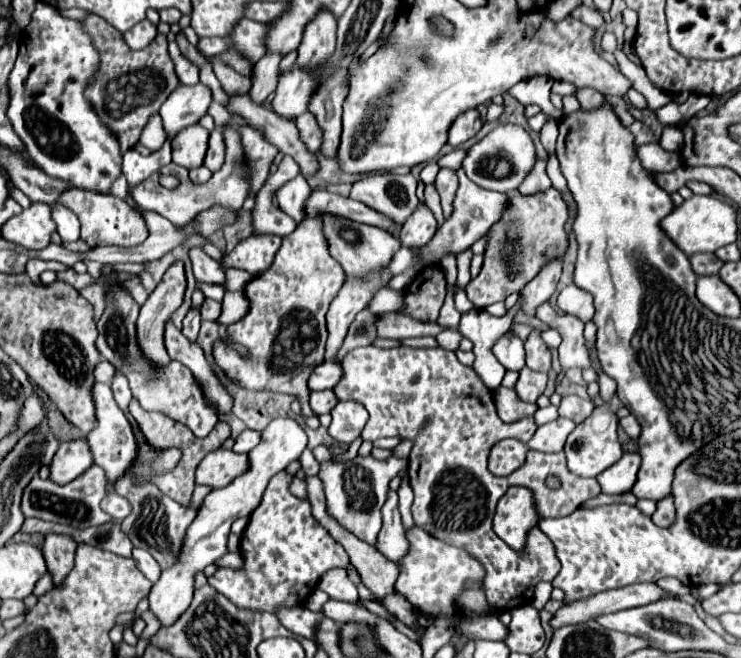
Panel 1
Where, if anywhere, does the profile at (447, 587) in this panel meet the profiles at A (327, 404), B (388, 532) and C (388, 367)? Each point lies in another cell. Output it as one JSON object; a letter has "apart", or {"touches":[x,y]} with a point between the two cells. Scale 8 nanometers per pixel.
{"A":"apart","B":{"touches":[409,546]},"C":{"touches":[454,546]}}

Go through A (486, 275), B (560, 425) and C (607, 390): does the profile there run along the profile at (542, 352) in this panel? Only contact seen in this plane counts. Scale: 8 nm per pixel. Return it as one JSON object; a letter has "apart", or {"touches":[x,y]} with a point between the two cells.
{"A":"apart","B":"apart","C":"apart"}

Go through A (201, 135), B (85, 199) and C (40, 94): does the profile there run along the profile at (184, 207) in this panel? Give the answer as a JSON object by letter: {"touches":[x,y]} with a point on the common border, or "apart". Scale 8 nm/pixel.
{"A":{"touches":[179,165]},"B":{"touches":[115,196]},"C":{"touches":[111,183]}}

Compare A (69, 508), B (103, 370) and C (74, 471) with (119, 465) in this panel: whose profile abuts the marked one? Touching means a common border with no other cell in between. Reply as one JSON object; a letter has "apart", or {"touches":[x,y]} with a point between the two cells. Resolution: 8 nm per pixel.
{"A":{"touches":[103,471]},"B":{"touches":[102,381]},"C":{"touches":[90,449]}}

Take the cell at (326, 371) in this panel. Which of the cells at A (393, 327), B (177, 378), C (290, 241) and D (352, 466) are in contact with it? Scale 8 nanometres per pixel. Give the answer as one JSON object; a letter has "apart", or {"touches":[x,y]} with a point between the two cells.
{"A":"apart","B":"apart","C":{"touches":[310,374]},"D":"apart"}

